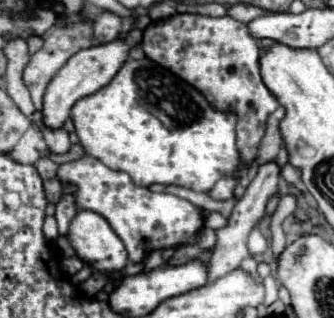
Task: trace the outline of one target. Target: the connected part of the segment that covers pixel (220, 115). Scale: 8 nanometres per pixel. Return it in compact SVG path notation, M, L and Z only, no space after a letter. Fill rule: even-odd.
M150 59L126 61L118 71L118 75L110 81L110 85L78 101L70 117L74 121L84 151L96 157L98 161L102 161L106 167L128 173L132 181L140 187L150 187L154 183L160 183L160 185L180 185L206 193L214 187L218 179L234 177L236 179L234 199L238 201L258 171L258 163L242 161L240 151L236 147L236 137L234 137L236 113L212 109L212 105L198 89L194 89L192 85L188 85L168 69L162 69ZM164 117L168 117L168 127L162 123Z

